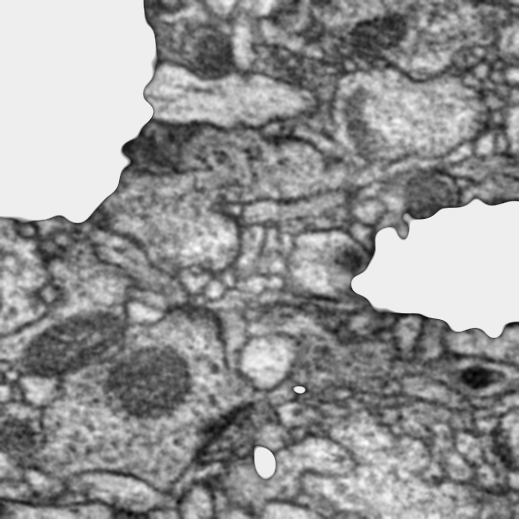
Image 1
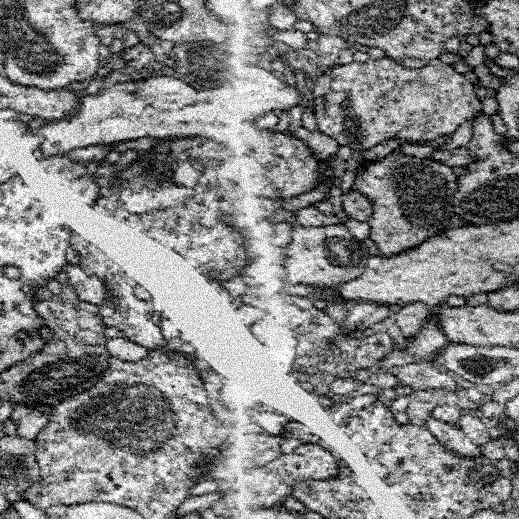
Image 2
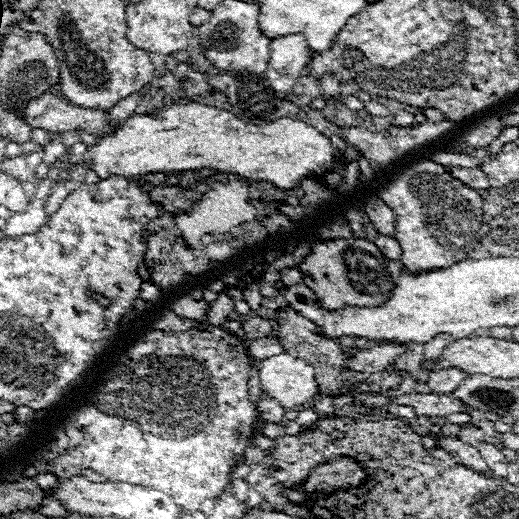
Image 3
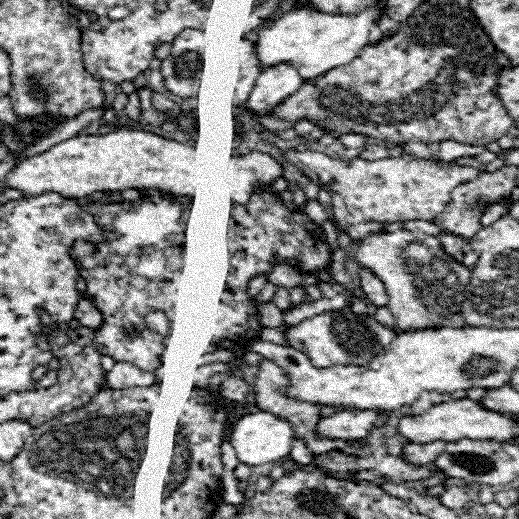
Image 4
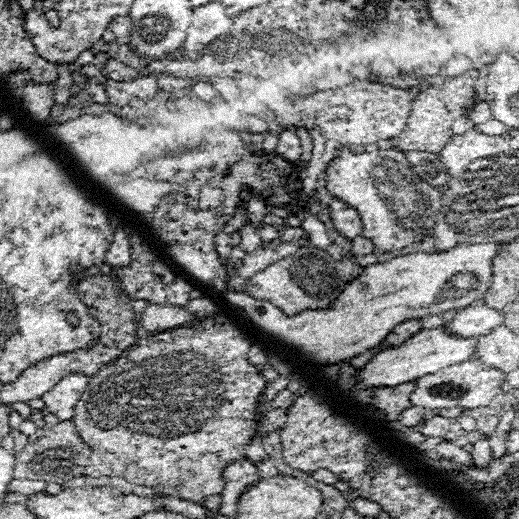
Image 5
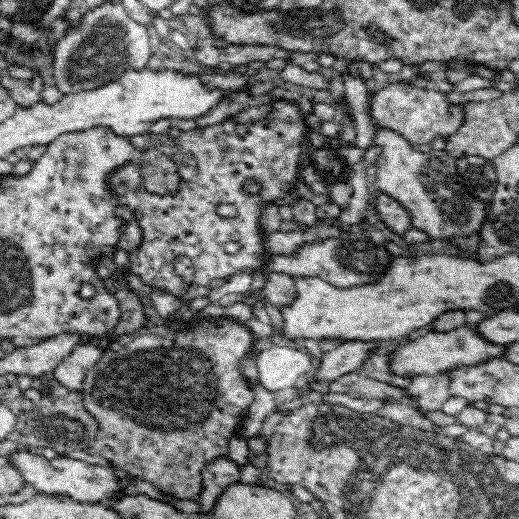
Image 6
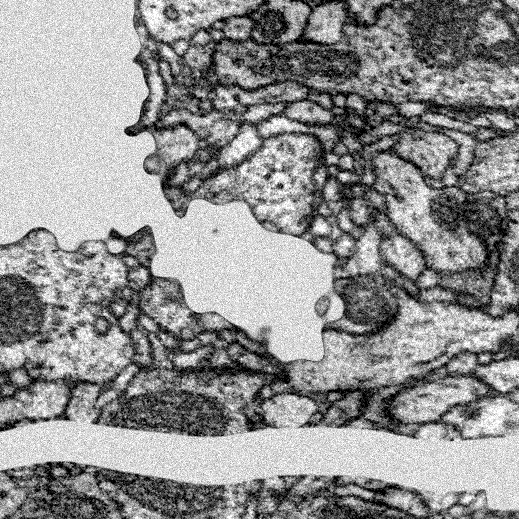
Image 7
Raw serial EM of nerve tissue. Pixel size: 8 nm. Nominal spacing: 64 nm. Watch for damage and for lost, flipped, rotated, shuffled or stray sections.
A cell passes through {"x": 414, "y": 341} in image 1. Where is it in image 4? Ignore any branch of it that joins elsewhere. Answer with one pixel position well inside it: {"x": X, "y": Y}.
{"x": 425, "y": 403}

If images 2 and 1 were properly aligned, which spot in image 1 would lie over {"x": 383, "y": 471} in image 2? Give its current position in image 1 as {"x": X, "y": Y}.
{"x": 379, "y": 475}

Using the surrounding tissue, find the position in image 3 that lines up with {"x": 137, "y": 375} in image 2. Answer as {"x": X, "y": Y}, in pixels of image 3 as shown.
{"x": 179, "y": 350}

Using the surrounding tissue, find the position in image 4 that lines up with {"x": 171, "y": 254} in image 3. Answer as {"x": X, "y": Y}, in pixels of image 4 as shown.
{"x": 105, "y": 270}

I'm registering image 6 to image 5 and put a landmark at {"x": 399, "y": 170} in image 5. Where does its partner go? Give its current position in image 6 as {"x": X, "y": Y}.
{"x": 451, "y": 175}

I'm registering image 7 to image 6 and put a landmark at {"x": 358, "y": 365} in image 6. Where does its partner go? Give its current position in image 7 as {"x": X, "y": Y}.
{"x": 371, "y": 410}

